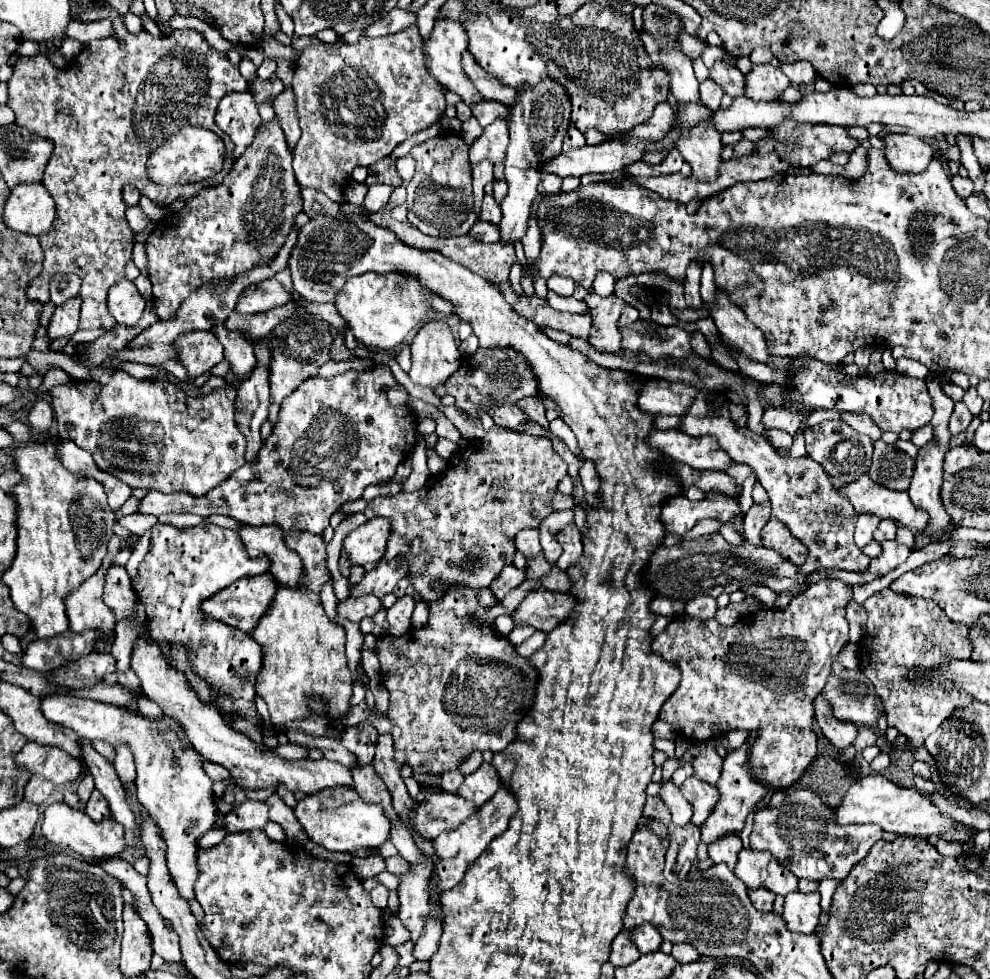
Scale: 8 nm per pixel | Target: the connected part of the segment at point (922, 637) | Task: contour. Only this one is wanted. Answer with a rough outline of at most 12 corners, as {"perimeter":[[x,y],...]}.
{"perimeter":[[892,589],[864,601],[860,669],[914,747],[958,707],[910,687],[910,665],[972,655],[970,629]]}

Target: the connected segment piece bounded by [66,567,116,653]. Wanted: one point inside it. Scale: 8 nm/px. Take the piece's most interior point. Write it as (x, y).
(87, 612)

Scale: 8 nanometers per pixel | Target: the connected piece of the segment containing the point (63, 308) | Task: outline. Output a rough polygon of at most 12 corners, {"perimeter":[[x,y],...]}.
{"perimeter":[[80,303],[58,305],[50,323],[50,339],[72,339],[80,325]]}

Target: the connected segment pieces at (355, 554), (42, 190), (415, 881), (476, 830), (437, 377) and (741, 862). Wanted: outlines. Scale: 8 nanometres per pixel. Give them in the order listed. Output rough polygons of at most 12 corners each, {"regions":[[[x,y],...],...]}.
{"regions":[[[370,519],[342,547],[352,565],[378,563],[390,523]],[[42,183],[14,187],[4,207],[10,229],[50,231],[56,203]],[[430,863],[400,877],[398,919],[416,943],[426,925]],[[496,795],[458,831],[434,839],[442,891],[462,881],[518,813],[516,795]],[[444,321],[420,327],[410,379],[436,389],[460,367]],[[742,849],[734,875],[776,895],[798,877],[768,851]]]}

